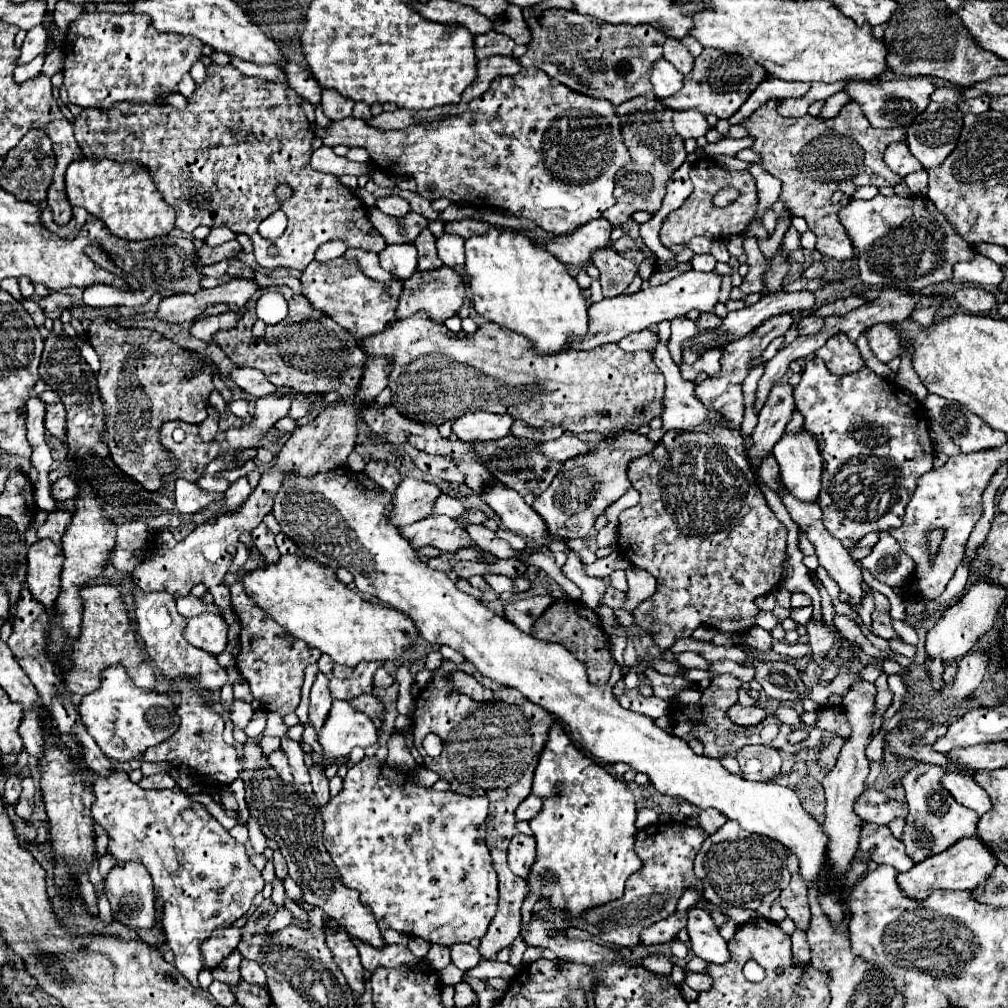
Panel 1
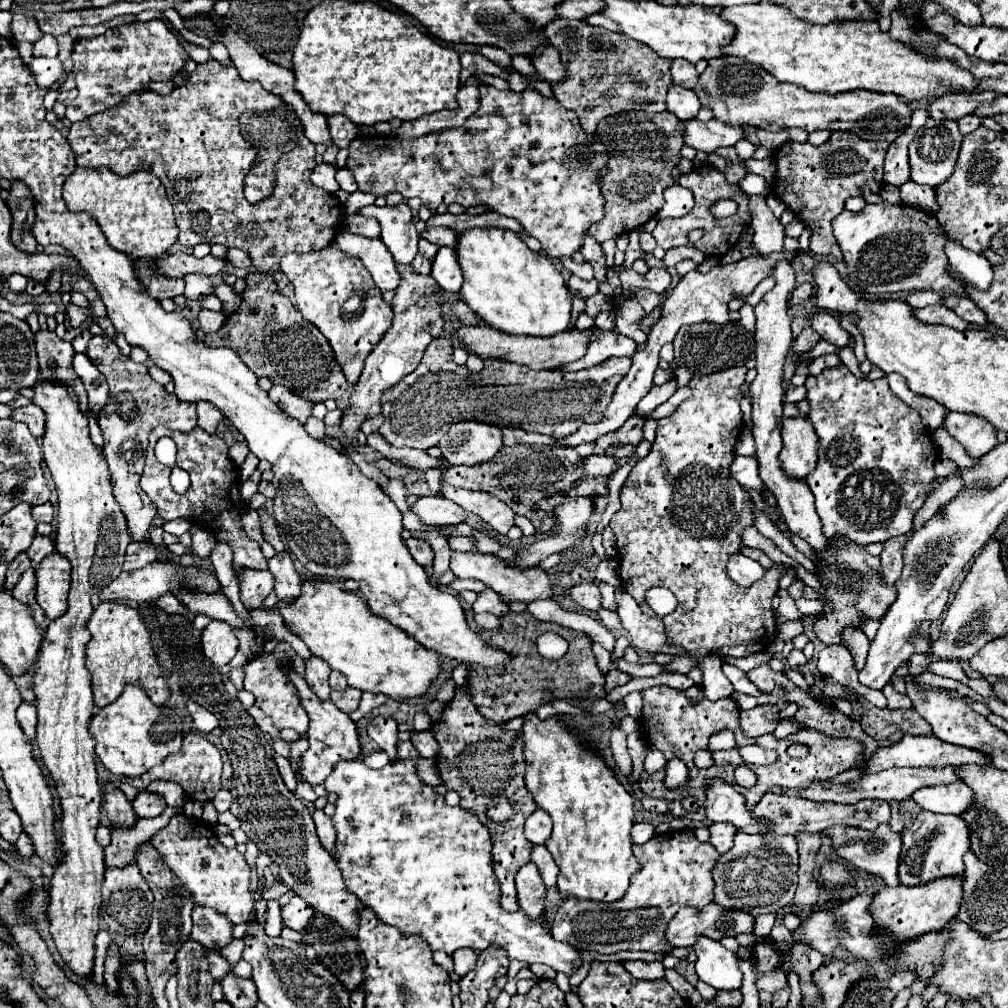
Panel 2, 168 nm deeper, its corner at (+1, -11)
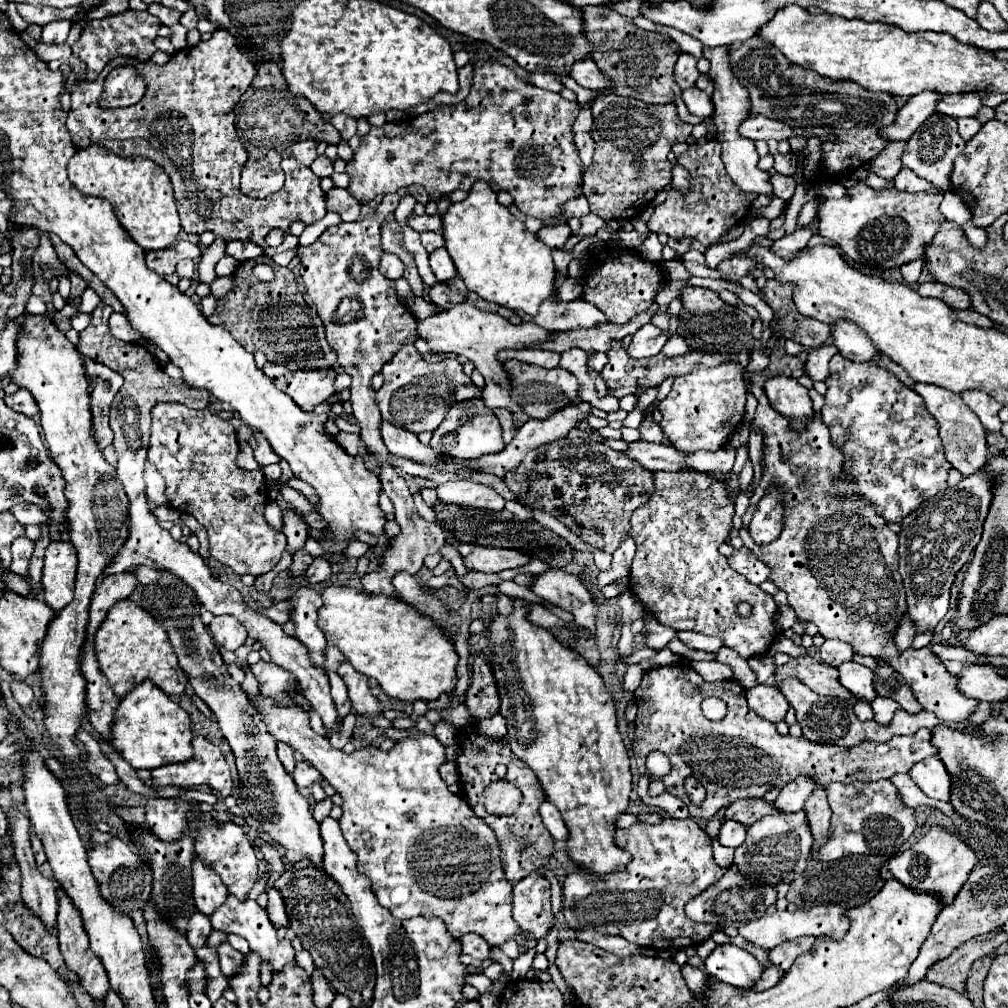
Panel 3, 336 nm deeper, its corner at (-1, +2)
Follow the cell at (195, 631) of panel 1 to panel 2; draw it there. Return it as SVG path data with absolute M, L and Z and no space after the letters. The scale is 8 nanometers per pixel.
M210 621L202 631L202 651L212 665L228 665L238 651L238 639L232 633L232 627L224 621Z

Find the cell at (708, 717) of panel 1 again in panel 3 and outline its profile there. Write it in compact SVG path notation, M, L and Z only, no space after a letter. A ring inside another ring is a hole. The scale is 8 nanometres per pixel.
M684 662L644 672L642 684L634 692L634 702L638 706L634 756L644 764L652 750L666 754L672 770L662 782L666 792L674 796L686 796L684 780L688 776L706 788L702 804L692 804L684 798L692 818L714 818L718 810L728 808L732 802L740 798L762 798L768 790L782 788L798 776L808 776L822 786L830 782L876 782L880 778L892 778L894 772L908 772L926 756L936 756L936 748L930 744L930 730L926 728L910 736L892 736L882 744L858 744L856 748L812 744L810 740L792 738L790 734L780 736L772 722L760 720L760 716L748 708L746 690L740 682L706 682ZM708 696L716 696L728 706L720 722L708 720L700 710L700 702Z

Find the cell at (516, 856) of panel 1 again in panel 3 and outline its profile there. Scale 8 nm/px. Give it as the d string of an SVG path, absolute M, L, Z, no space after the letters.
M538 872L528 874L514 886L514 920L526 940L546 938L554 926L550 910L550 882Z

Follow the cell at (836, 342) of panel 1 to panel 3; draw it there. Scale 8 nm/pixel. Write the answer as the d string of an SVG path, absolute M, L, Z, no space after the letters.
M820 346L808 354L806 360L806 376L812 380L826 380L828 378L828 362L838 350L834 346Z

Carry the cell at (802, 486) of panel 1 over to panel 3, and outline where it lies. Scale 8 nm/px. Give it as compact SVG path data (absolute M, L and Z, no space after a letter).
M772 376L764 382L764 392L776 408L776 412L786 414L792 420L794 428L804 428L804 422L812 410L812 400L808 396L808 390L798 384L792 376Z

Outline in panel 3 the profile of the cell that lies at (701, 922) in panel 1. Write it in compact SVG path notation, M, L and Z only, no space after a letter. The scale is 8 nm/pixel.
M734 944L718 946L704 964L710 976L742 992L752 990L752 986L762 978L764 972L762 964L750 952Z

